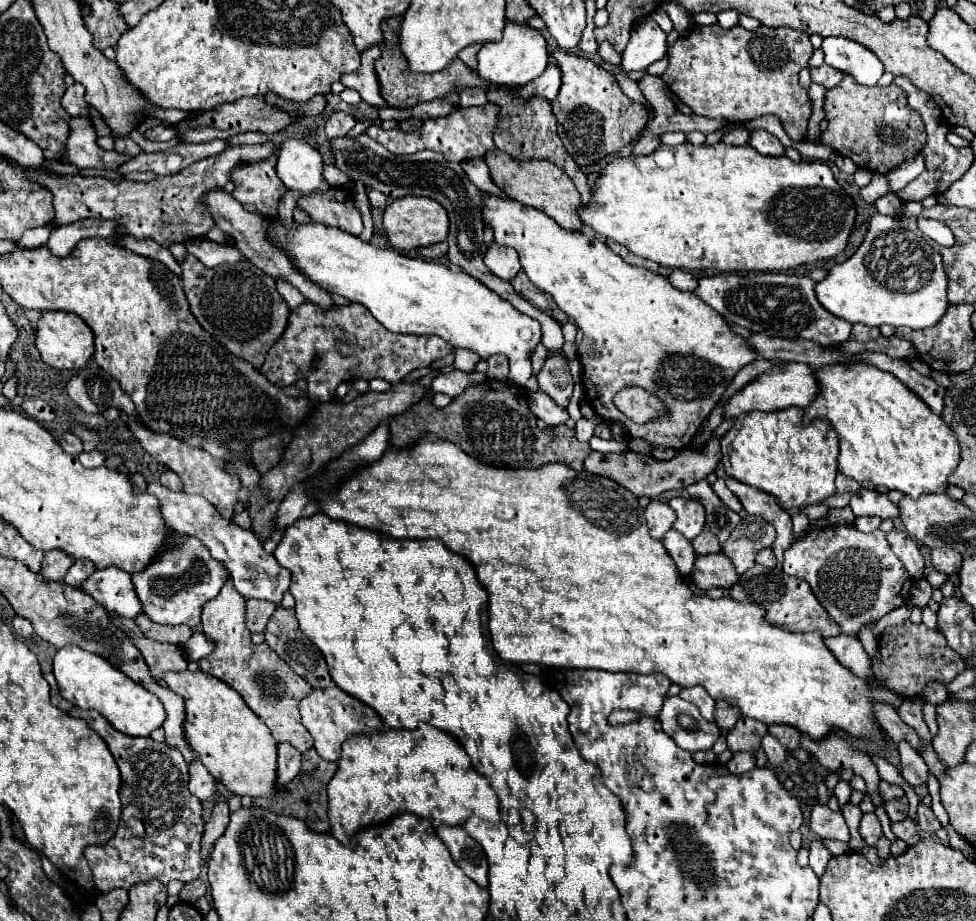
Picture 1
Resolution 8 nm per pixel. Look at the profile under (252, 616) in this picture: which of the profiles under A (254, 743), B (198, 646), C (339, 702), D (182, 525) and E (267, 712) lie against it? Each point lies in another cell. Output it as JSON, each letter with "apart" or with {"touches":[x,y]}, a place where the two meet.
{"A":"apart","B":"apart","C":"apart","D":{"touches":[262,599]},"E":{"touches":[244,618]}}

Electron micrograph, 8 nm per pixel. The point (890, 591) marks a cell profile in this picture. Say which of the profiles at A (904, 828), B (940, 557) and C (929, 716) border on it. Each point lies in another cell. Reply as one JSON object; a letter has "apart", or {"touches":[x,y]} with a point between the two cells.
{"A":"apart","B":"apart","C":"apart"}

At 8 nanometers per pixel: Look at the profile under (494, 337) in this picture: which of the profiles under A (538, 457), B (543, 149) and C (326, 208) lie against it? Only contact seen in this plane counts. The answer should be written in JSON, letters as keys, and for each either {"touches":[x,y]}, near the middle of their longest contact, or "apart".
{"A":{"touches":[515,383]},"B":"apart","C":{"touches":[334,227]}}

